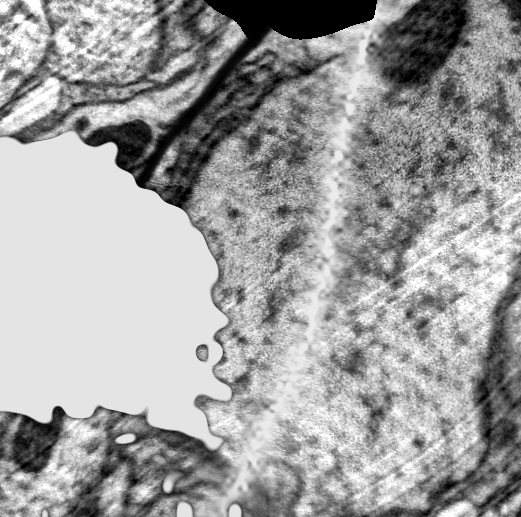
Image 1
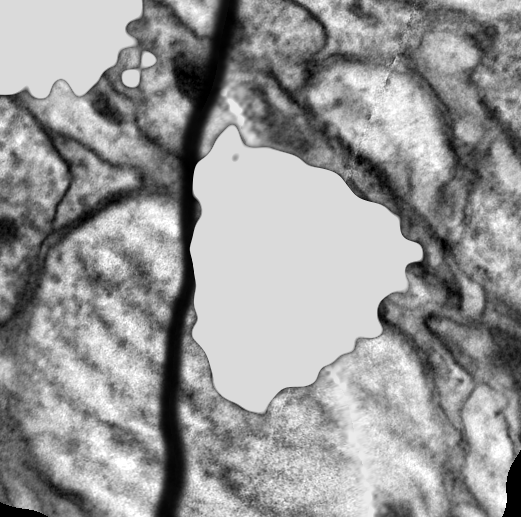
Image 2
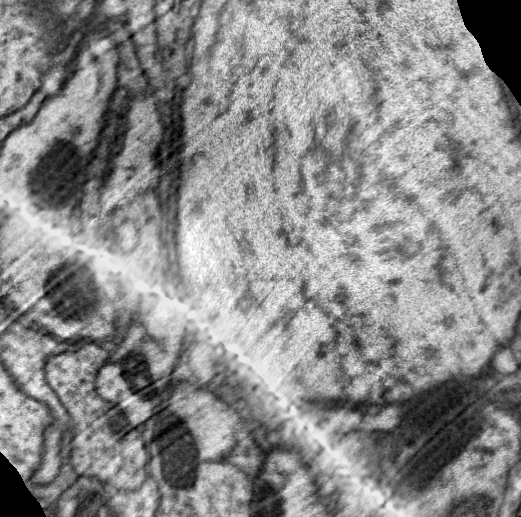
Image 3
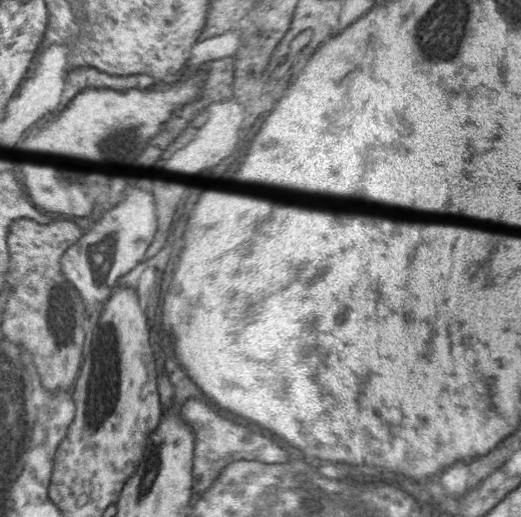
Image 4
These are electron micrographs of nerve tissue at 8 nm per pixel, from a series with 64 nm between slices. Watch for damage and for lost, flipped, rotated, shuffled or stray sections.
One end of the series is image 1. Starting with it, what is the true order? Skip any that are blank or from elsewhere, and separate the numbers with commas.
1, 3, 4, 2

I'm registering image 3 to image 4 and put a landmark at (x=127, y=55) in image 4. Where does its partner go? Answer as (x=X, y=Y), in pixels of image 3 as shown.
(x=23, y=79)

